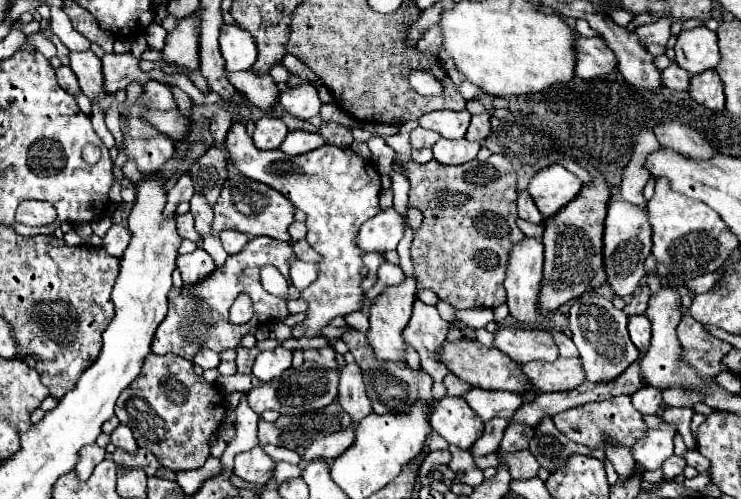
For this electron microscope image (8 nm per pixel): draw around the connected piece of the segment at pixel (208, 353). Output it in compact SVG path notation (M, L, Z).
M202 349L196 357L194 357L194 363L202 369L216 369L218 363L220 363L220 353L212 351L212 349Z

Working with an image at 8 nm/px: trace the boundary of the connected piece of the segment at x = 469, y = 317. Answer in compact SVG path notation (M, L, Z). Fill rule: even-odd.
M475 308L461 310L462 323L472 329L485 328L486 325L494 320L493 309Z

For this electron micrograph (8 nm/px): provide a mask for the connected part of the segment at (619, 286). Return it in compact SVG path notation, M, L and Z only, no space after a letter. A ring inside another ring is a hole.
M616 199L608 205L608 215L604 223L604 267L608 273L608 285L620 297L630 295L640 279L644 277L644 261L652 249L652 227L648 213L628 201Z

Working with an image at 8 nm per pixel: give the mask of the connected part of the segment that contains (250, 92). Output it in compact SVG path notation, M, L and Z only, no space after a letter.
M246 71L246 73L226 73L228 81L246 95L246 99L260 107L272 107L278 101L278 89L274 87L274 79L268 73Z

